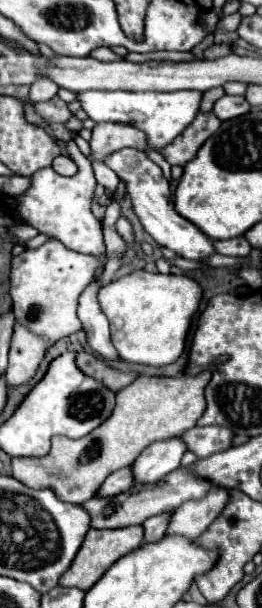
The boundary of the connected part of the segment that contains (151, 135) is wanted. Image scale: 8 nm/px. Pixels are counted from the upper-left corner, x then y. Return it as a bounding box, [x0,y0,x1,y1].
[78,91,204,179]

